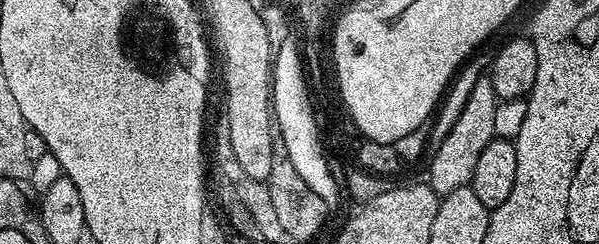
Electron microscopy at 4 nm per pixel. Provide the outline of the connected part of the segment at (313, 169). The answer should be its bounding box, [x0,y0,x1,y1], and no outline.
[272,45,336,201]

